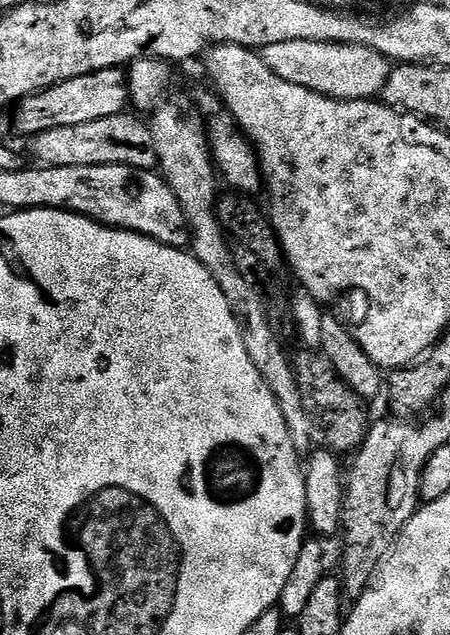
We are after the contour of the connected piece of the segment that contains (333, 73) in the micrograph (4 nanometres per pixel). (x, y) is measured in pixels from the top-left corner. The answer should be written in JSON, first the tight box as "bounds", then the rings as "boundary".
{"bounds":[273,41,391,101],"boundary":[[[292,41],[276,45],[275,53],[277,61],[275,60],[273,70],[279,75],[279,79],[287,79],[287,83],[299,83],[299,87],[307,87],[311,91],[340,101],[367,101],[380,98],[391,72],[389,58],[371,47],[362,45]]]}

